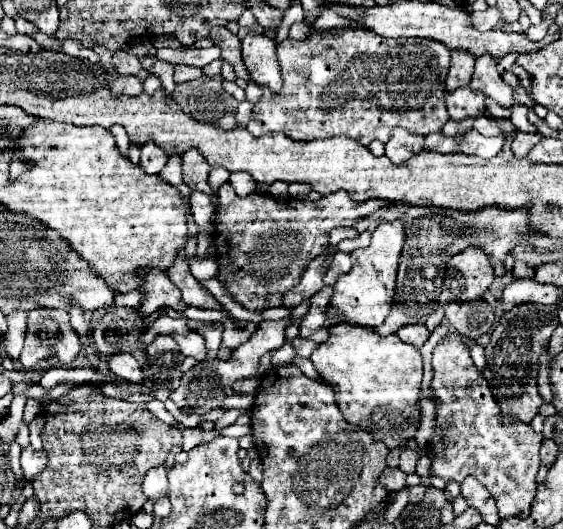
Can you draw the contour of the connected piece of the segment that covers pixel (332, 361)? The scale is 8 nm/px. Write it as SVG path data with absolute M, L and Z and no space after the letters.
M340 322L330 326L328 332L330 332L330 338L312 352L310 360L314 362L320 376L334 388L336 404L340 412L350 424L372 434L376 442L384 442L388 450L396 450L396 448L404 450L406 442L416 436L420 426L422 412L420 412L418 400L422 394L420 390L422 354L418 352L416 346L402 342L396 334L380 336L378 332L374 332L374 328L368 328L368 326L352 326L352 324Z

